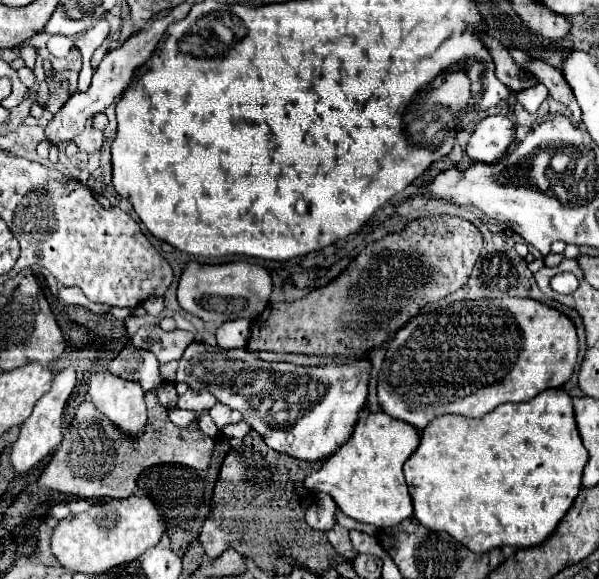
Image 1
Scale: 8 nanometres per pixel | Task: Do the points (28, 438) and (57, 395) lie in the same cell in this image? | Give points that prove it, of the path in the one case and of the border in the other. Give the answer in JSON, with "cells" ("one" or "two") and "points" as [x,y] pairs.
{"cells":"one","points":[[32,423],[48,398]]}

